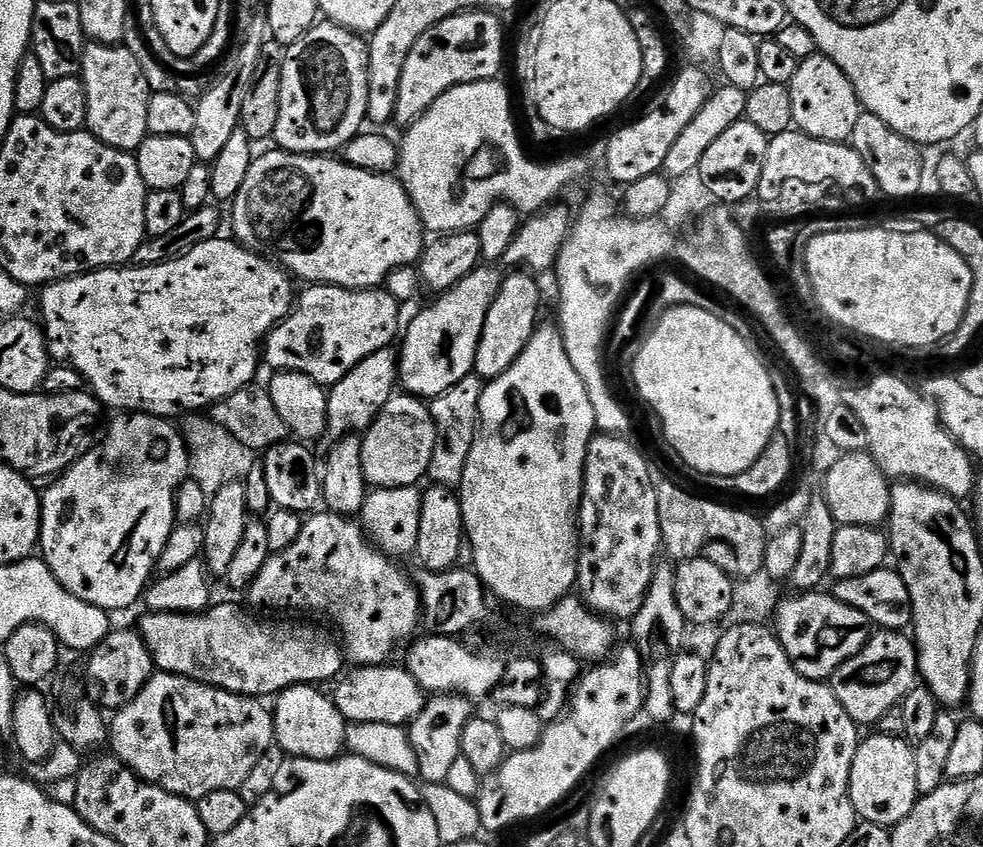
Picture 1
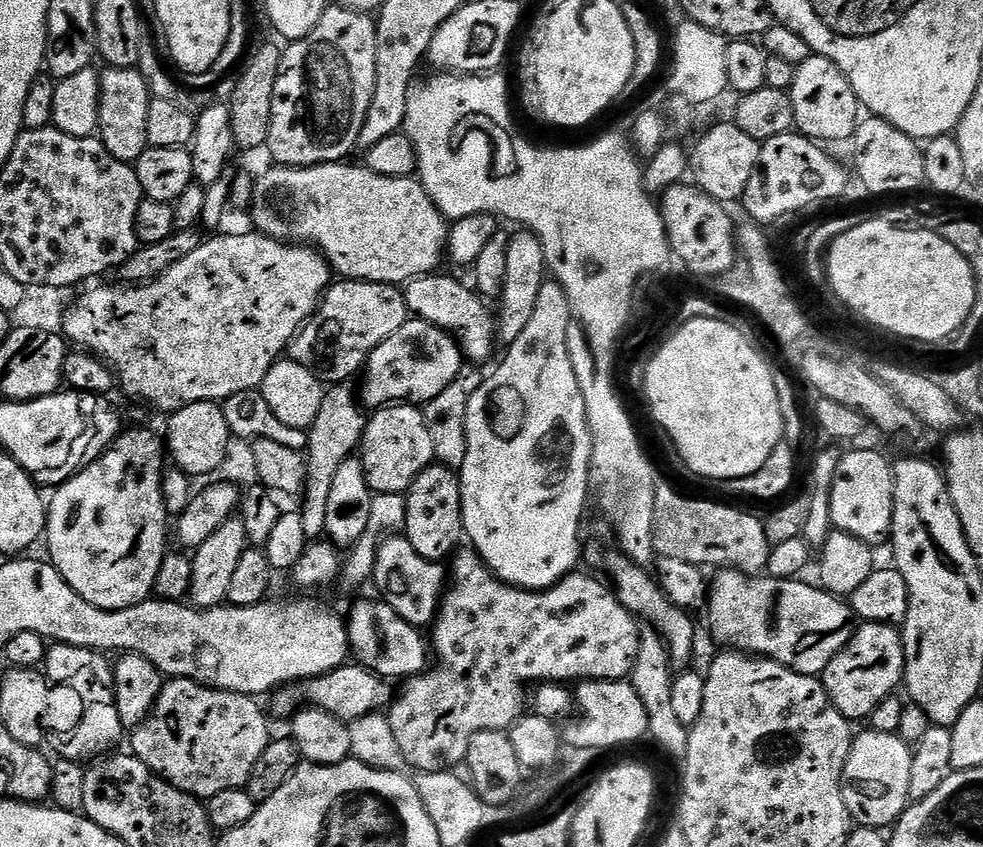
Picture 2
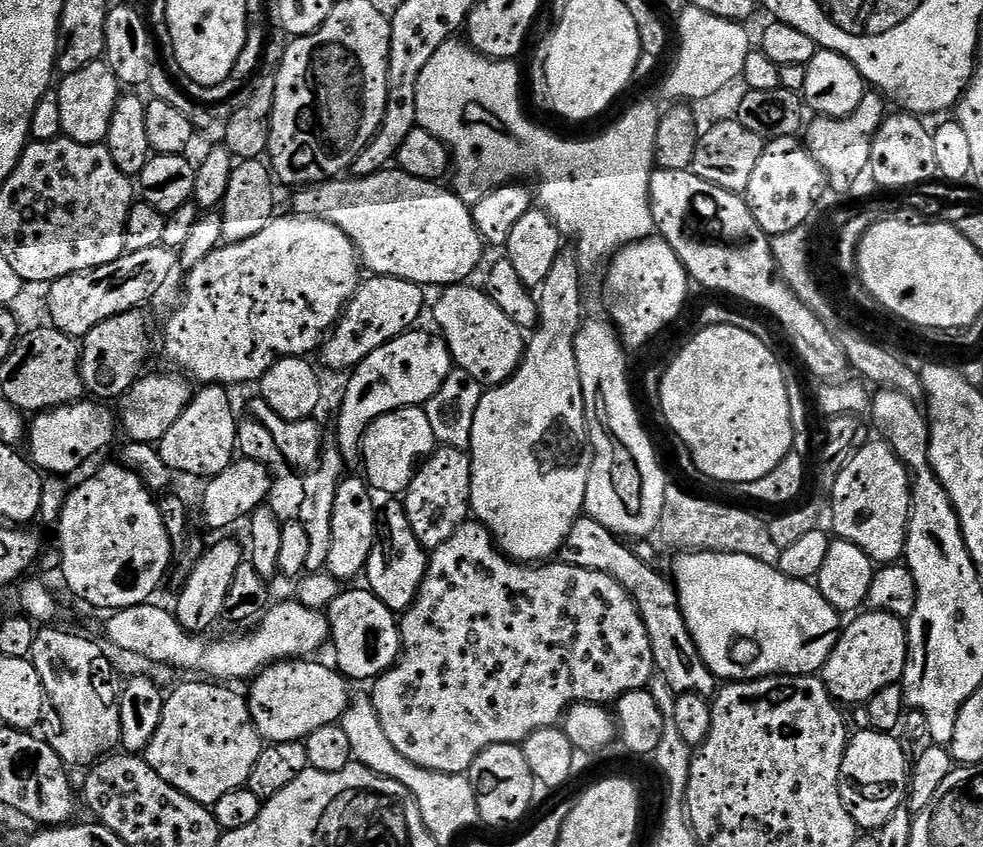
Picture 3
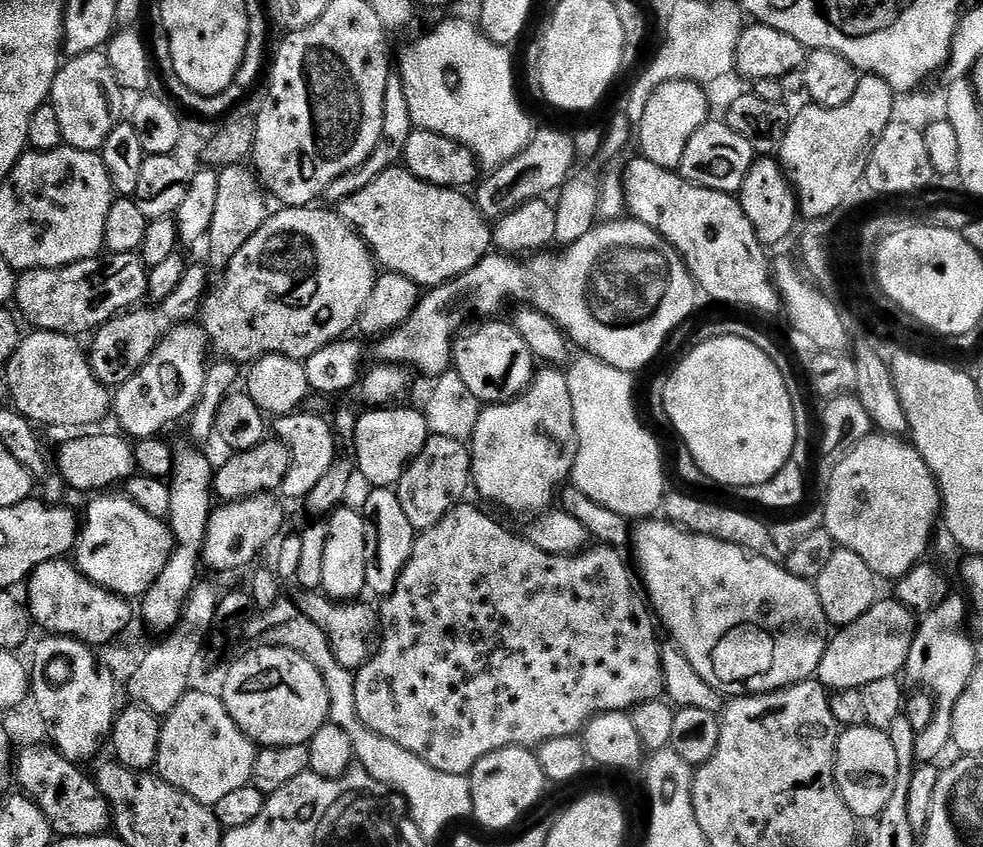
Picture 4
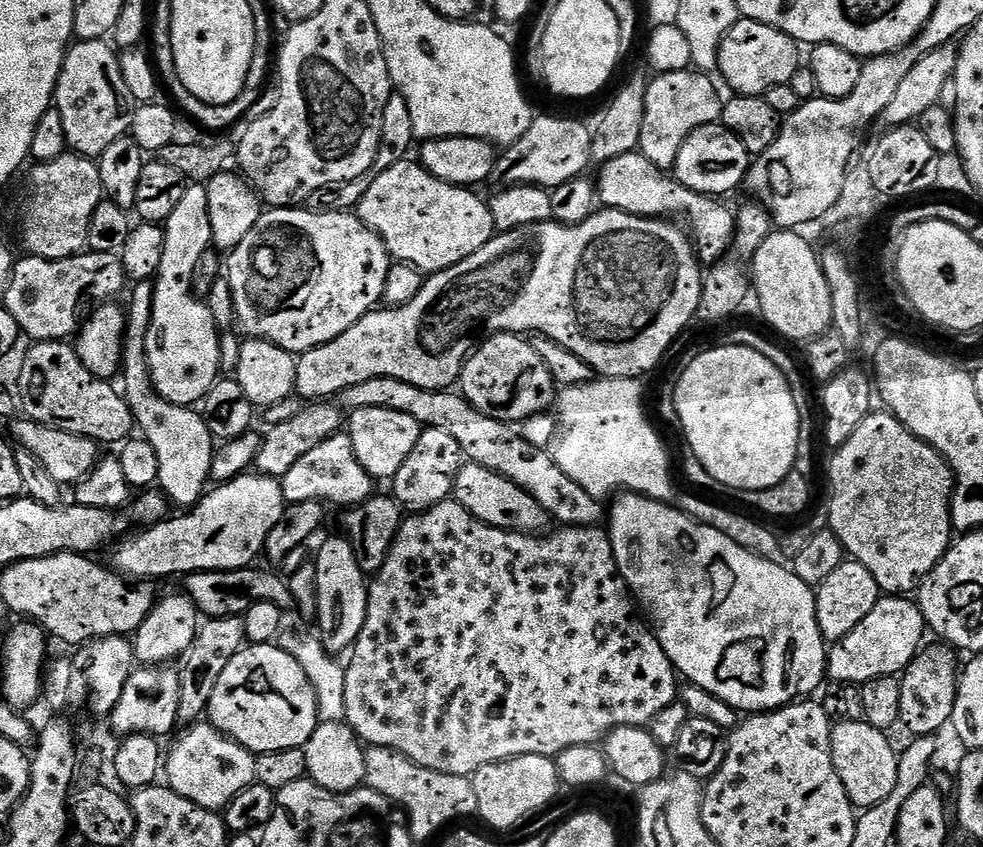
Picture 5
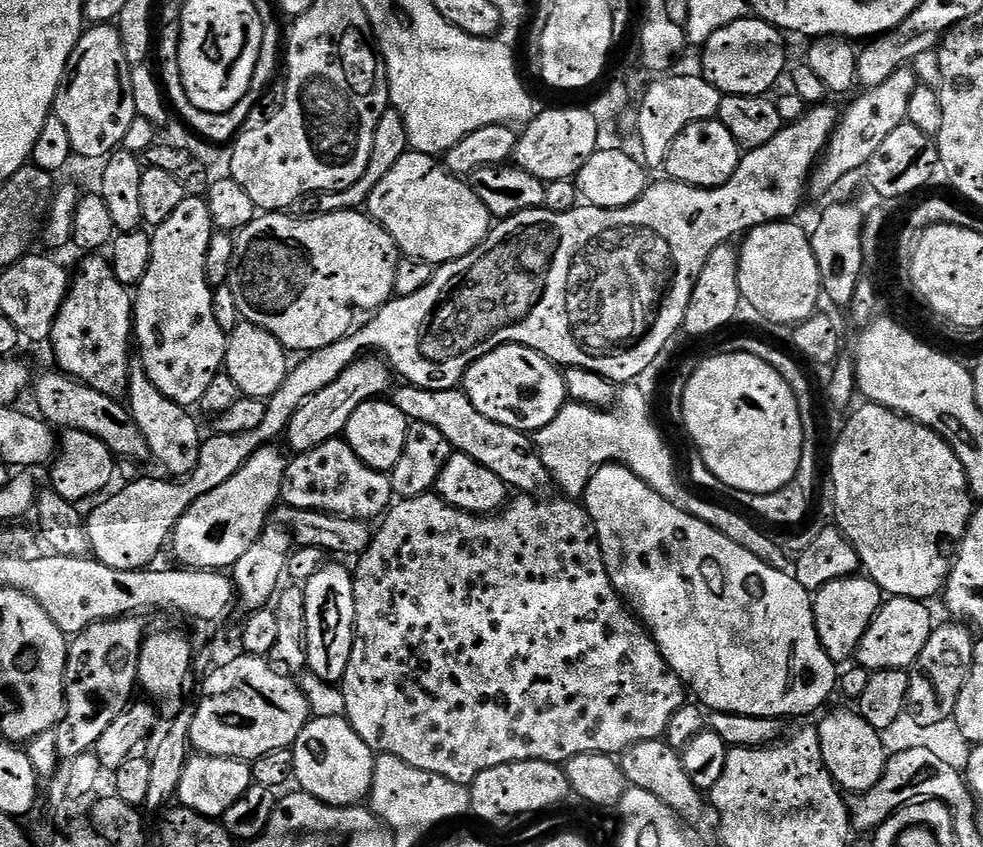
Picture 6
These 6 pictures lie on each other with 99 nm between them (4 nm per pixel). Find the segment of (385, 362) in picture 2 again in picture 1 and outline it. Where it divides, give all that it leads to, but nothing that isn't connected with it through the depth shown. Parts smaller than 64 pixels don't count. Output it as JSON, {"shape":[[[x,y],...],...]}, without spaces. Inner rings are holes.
{"shape":[[[479,265],[449,292],[439,293],[435,297],[436,304],[422,309],[409,324],[407,321],[402,336],[404,345],[399,345],[398,348],[398,384],[405,393],[421,398],[439,397],[473,373],[486,316],[503,280],[501,272],[494,268],[497,267]]]}

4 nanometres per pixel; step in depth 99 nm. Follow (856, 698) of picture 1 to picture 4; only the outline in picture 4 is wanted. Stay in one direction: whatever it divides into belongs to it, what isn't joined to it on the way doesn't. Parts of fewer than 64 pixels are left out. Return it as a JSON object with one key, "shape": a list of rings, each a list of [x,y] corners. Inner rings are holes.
{"shape":[[[895,598],[877,599],[874,606],[870,606],[870,610],[866,610],[866,614],[862,614],[862,618],[858,618],[858,622],[843,625],[839,629],[837,636],[833,635],[828,641],[828,648],[824,651],[824,657],[820,663],[820,671],[818,679],[825,688],[840,692],[848,692],[859,690],[870,686],[870,682],[878,682],[882,678],[890,678],[891,676],[899,677],[901,673],[908,667],[908,655],[910,654],[910,646],[916,637],[916,629],[918,627],[917,617]]]}

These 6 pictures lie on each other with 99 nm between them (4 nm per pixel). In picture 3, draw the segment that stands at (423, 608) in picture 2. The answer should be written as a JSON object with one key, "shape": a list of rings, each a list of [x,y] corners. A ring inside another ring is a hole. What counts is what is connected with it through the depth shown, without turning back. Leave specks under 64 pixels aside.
{"shape":[[[403,507],[388,508],[376,525],[376,541],[368,555],[366,587],[392,612],[401,613],[412,604],[427,568],[426,549],[410,530]]]}

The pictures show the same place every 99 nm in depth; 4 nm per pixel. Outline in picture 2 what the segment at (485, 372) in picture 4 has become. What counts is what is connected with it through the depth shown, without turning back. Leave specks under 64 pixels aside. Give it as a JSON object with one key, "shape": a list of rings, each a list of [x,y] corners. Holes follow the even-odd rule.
{"shape":[[[433,274],[431,276],[420,276],[408,282],[404,288],[404,300],[407,302],[409,311],[417,318],[430,322],[446,332],[449,332],[459,344],[460,350],[473,365],[483,365],[483,360],[488,360],[492,356],[492,351],[498,345],[498,320],[487,308],[485,301],[471,287],[468,288],[460,280],[454,280],[448,276]]]}

